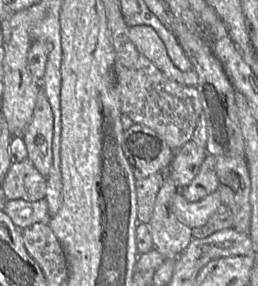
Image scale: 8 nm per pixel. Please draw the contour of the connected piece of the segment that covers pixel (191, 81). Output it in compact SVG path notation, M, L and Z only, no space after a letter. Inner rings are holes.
M149 26L130 27L128 37L136 49L149 59L166 77L179 84L196 87L198 76L195 70L182 72L171 61L164 43Z

